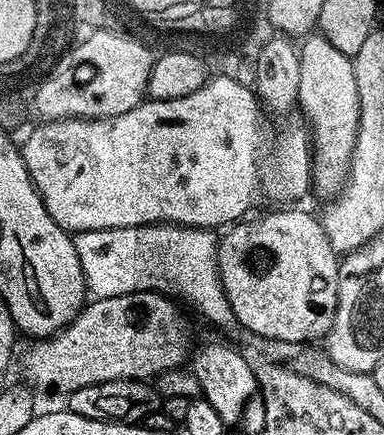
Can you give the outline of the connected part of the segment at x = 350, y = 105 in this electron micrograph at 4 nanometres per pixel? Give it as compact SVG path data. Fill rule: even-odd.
M312 33L302 42L298 47L297 110L307 117L305 125L311 140L311 190L319 193L323 200L330 200L343 187L355 147L359 123L357 80L353 80L351 59L337 52L337 48L333 48L321 34Z

